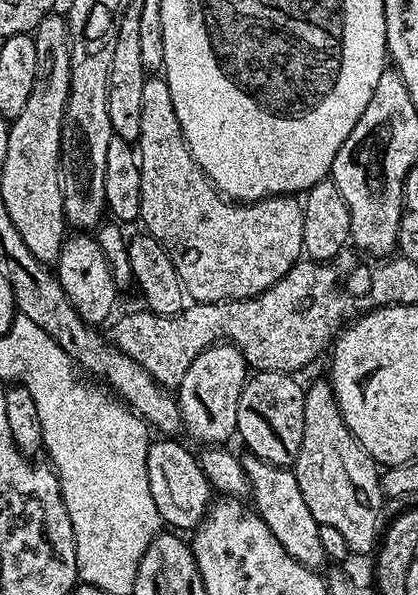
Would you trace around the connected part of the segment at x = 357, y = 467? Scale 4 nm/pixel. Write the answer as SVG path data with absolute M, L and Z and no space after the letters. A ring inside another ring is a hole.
M328 381L308 383L303 404L303 444L295 463L299 492L320 526L330 526L347 540L354 555L374 553L379 542L379 512L383 495L379 463L355 440L341 415Z

